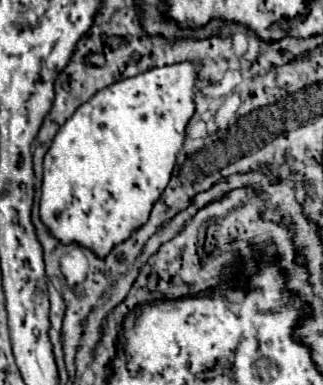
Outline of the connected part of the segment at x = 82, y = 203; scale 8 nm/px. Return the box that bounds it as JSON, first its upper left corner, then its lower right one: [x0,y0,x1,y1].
[40,62,196,258]

